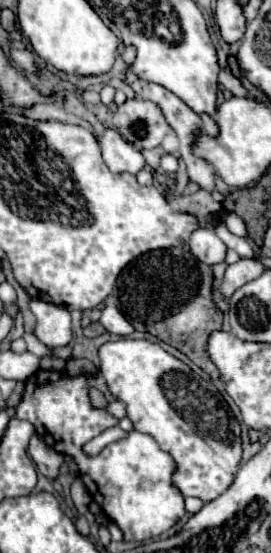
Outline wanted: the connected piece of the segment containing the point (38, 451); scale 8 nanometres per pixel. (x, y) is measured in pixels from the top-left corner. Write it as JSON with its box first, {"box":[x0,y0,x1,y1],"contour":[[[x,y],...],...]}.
{"box":[28,436,64,480],"contour":[[[32,436],[30,446],[28,446],[28,454],[34,460],[34,464],[36,464],[40,474],[44,474],[48,480],[58,478],[58,470],[60,470],[62,462],[64,462],[62,454],[58,454],[52,448],[48,448],[38,436]]]}

